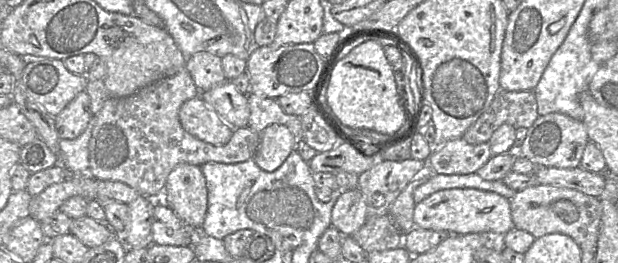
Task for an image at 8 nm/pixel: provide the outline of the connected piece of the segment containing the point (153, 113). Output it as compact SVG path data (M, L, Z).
M186 67L173 76L158 80L136 93L123 98L110 97L95 116L95 126L89 141L88 174L99 180L118 181L149 198L162 197L168 175L179 164L201 166L207 162L234 164L254 158L260 144L260 134L249 127L237 128L228 143L212 145L184 130L179 120L179 110L184 102L198 97L199 90Z

